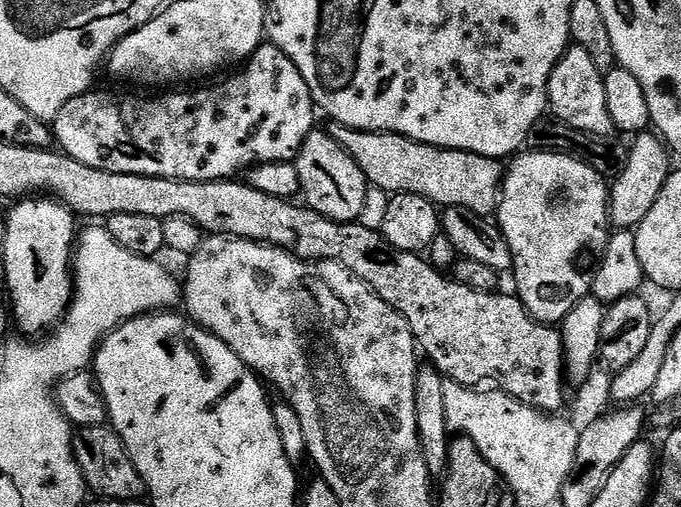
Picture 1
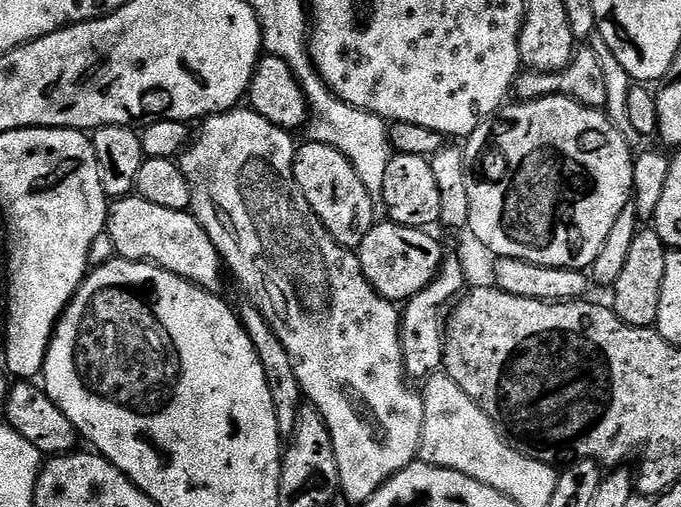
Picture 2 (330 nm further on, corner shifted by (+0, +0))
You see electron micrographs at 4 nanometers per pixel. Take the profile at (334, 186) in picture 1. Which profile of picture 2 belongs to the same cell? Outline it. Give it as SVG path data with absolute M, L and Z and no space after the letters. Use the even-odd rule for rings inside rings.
M304 142L296 149L294 158L294 178L314 214L326 226L326 230L343 248L356 250L377 223L374 218L374 206L370 206L370 194L358 178L358 170L350 166L350 158L334 146L322 142Z

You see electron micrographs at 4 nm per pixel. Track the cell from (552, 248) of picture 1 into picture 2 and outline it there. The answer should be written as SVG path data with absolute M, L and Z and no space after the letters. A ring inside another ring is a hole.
M551 96L541 100L525 100L512 102L500 109L496 115L478 125L463 145L466 162L466 190L470 194L470 218L468 228L479 241L492 251L494 257L518 258L538 266L551 268L591 269L594 258L598 258L598 250L602 250L602 242L606 242L614 222L632 198L634 182L633 154L626 146L626 138L618 134L618 130L608 121L607 115L599 108L587 108L565 96Z

